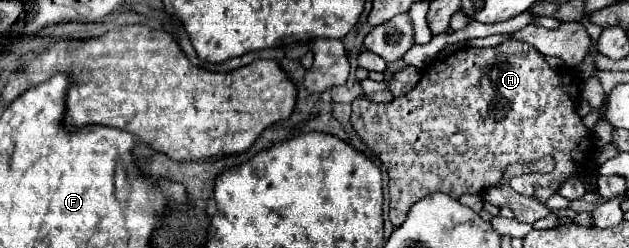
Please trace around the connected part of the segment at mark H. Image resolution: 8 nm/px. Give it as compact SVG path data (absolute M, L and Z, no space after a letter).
M509 39L497 47L477 49L463 47L443 61L433 61L421 69L419 83L391 103L373 103L363 95L351 103L351 125L359 139L383 161L389 173L389 219L399 227L411 205L421 197L441 191L453 199L463 193L481 193L501 181L509 163L529 163L551 155L555 169L551 173L527 173L509 181L509 187L521 195L535 195L535 187L547 187L557 181L559 185L569 179L589 153L595 149L589 141L591 133L575 113L575 99L579 95L581 77L573 69L555 71L547 65L545 57L535 47Z

